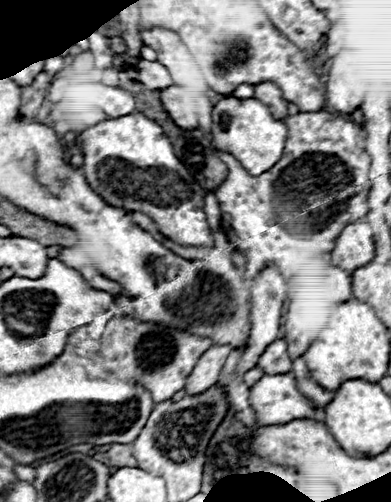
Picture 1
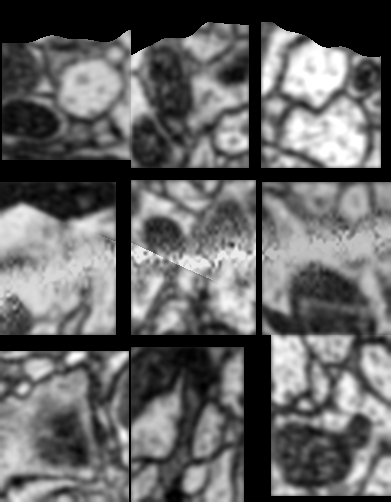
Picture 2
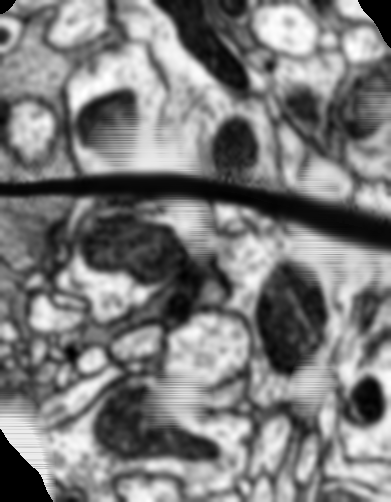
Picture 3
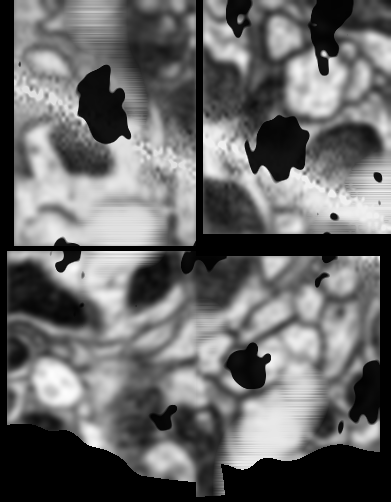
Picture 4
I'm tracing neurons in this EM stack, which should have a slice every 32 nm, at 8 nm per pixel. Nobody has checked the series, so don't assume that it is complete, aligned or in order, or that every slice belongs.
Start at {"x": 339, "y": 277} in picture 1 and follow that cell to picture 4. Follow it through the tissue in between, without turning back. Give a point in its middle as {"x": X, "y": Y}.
{"x": 309, "y": 300}

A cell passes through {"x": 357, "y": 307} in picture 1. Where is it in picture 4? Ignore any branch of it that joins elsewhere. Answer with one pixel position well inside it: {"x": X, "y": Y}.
{"x": 293, "y": 355}

